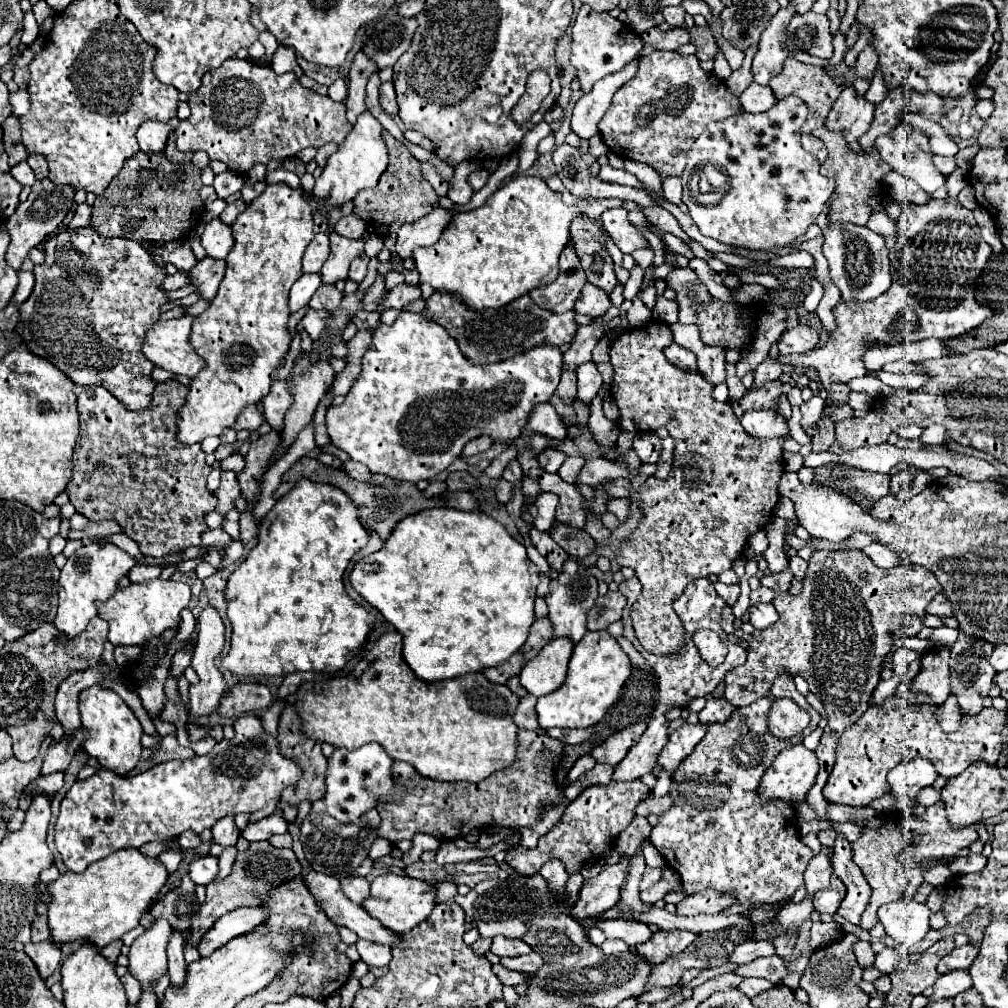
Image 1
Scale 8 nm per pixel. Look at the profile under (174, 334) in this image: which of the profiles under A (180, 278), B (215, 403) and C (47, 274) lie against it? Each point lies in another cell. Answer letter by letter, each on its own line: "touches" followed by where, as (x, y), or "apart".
A: apart
B: touches (194, 350)
C: touches (143, 343)

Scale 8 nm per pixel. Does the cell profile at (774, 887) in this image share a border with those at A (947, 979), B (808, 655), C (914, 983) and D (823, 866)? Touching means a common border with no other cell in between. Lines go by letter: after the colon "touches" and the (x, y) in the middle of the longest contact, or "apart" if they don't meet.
A: apart
B: touches (769, 691)
C: apart
D: touches (805, 869)

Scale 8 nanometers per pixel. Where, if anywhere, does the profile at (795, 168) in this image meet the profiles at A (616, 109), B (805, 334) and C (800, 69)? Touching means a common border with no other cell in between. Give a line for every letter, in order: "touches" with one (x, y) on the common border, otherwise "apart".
A: touches (693, 142)
B: apart
C: touches (786, 96)

